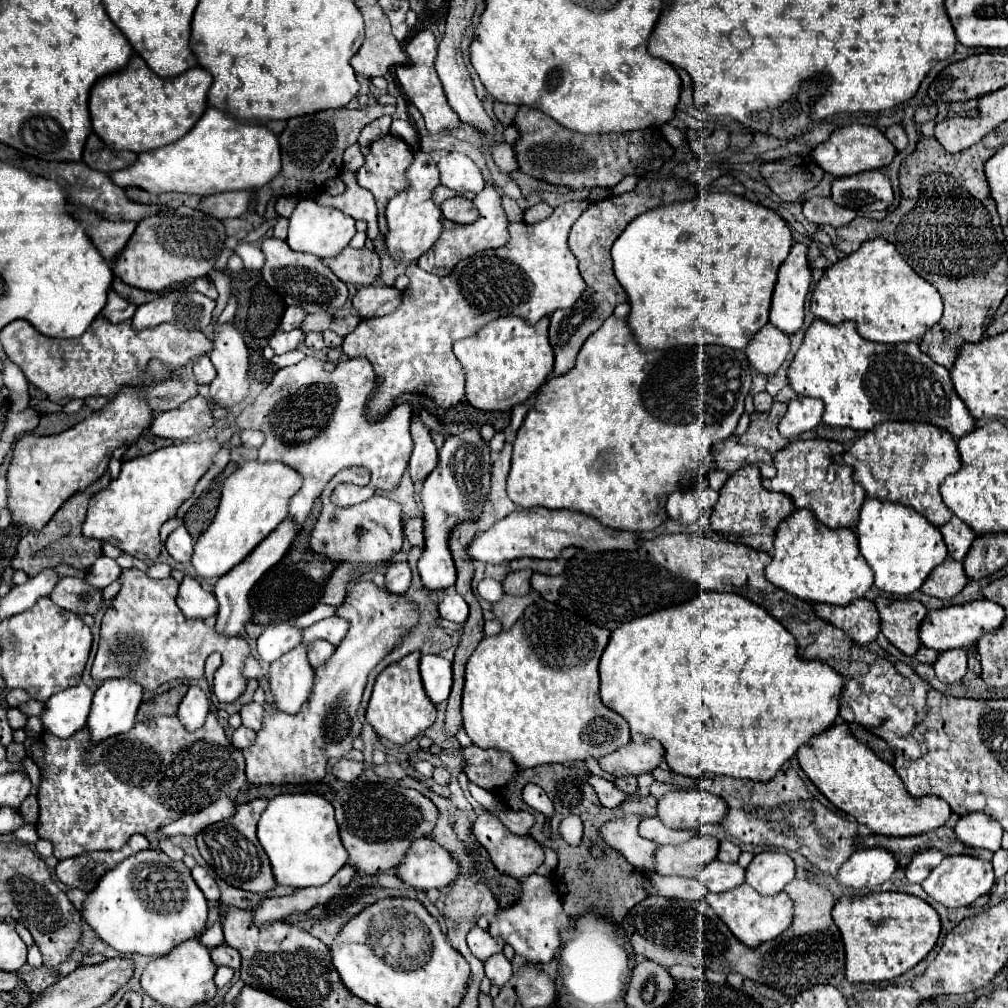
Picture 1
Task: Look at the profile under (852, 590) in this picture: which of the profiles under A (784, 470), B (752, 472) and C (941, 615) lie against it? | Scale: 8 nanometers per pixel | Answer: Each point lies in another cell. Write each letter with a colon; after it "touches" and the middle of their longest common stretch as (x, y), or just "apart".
A: touches (821, 521)
B: touches (777, 527)
C: apart

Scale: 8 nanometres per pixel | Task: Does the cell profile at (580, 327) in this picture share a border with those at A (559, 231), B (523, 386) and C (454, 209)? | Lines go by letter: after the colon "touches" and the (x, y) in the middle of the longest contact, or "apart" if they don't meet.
A: touches (576, 258)
B: touches (551, 347)
C: apart

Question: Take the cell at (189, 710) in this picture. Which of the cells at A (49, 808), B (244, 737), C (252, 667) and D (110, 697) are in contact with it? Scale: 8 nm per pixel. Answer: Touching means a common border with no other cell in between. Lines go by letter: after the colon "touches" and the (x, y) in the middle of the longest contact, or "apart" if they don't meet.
A: touches (188, 728)
B: apart
C: apart
D: apart

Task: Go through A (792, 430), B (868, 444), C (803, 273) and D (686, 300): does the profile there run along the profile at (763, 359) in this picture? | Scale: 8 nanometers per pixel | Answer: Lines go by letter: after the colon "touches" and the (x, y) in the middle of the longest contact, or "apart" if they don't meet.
A: apart
B: apart
C: touches (778, 329)
D: touches (755, 334)

